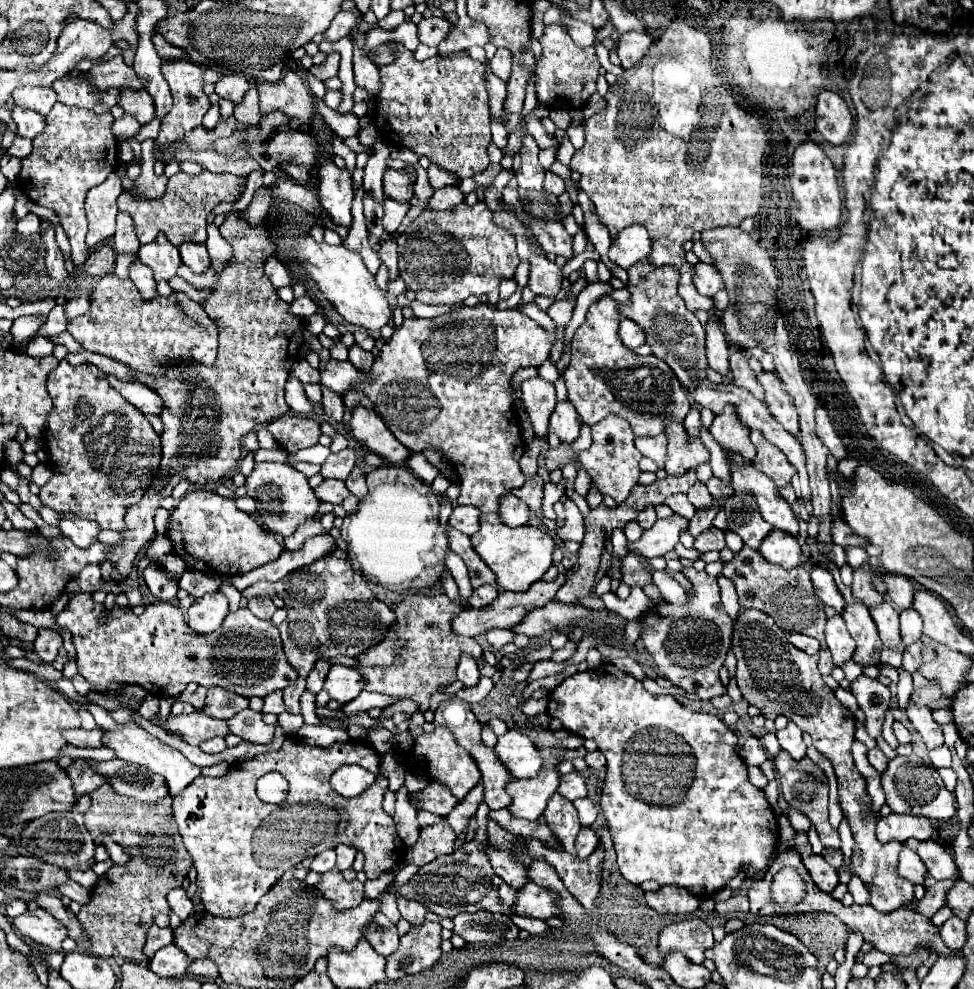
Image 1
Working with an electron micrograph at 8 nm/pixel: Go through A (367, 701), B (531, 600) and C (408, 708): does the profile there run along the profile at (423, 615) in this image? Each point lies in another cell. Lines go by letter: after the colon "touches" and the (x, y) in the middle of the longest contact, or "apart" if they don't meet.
A: touches (382, 693)
B: touches (451, 626)
C: touches (412, 700)

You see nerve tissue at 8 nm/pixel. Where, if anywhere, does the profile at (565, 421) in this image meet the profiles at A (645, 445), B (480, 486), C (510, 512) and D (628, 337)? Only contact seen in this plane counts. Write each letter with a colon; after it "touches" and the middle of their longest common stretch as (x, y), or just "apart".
A: apart
B: apart
C: apart
D: apart

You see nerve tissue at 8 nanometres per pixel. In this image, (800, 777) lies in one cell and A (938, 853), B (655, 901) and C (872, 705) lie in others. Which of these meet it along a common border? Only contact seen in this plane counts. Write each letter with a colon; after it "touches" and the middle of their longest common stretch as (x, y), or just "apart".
A: apart
B: apart
C: apart

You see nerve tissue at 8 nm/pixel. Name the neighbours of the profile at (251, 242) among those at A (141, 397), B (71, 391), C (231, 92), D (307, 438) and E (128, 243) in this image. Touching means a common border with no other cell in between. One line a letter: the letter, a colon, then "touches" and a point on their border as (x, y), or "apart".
A: touches (154, 392)
B: touches (147, 488)
C: apart
D: touches (277, 418)
E: apart

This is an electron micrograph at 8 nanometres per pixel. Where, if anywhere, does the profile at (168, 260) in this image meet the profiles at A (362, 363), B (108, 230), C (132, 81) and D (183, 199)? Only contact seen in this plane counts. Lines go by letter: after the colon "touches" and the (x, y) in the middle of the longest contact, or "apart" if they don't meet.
A: apart
B: apart
C: apart
D: touches (165, 237)

